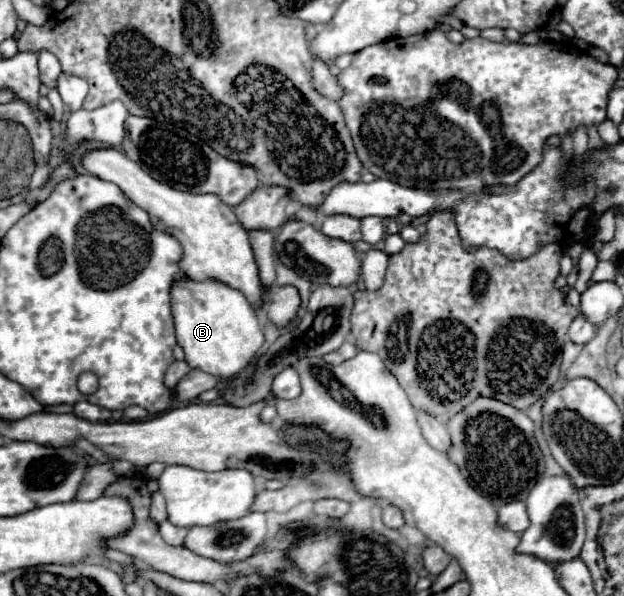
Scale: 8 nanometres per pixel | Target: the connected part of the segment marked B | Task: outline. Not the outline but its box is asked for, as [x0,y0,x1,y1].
[171,279,263,379]

